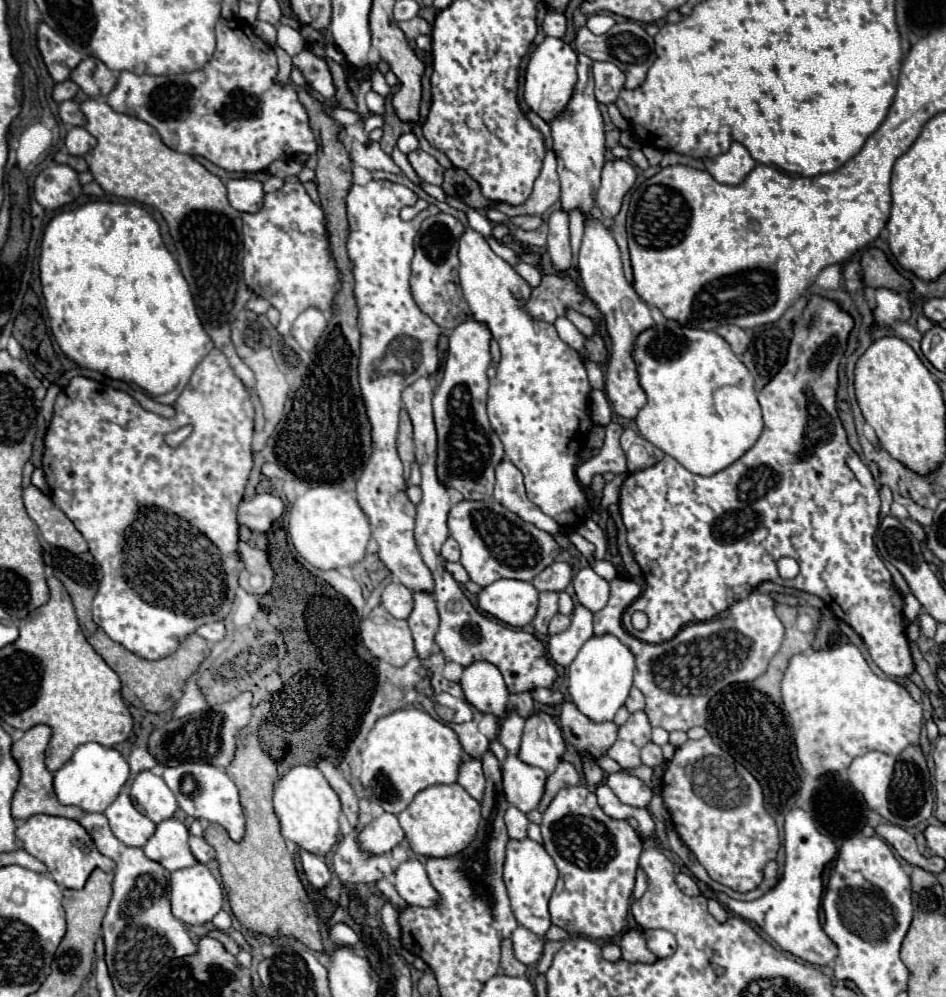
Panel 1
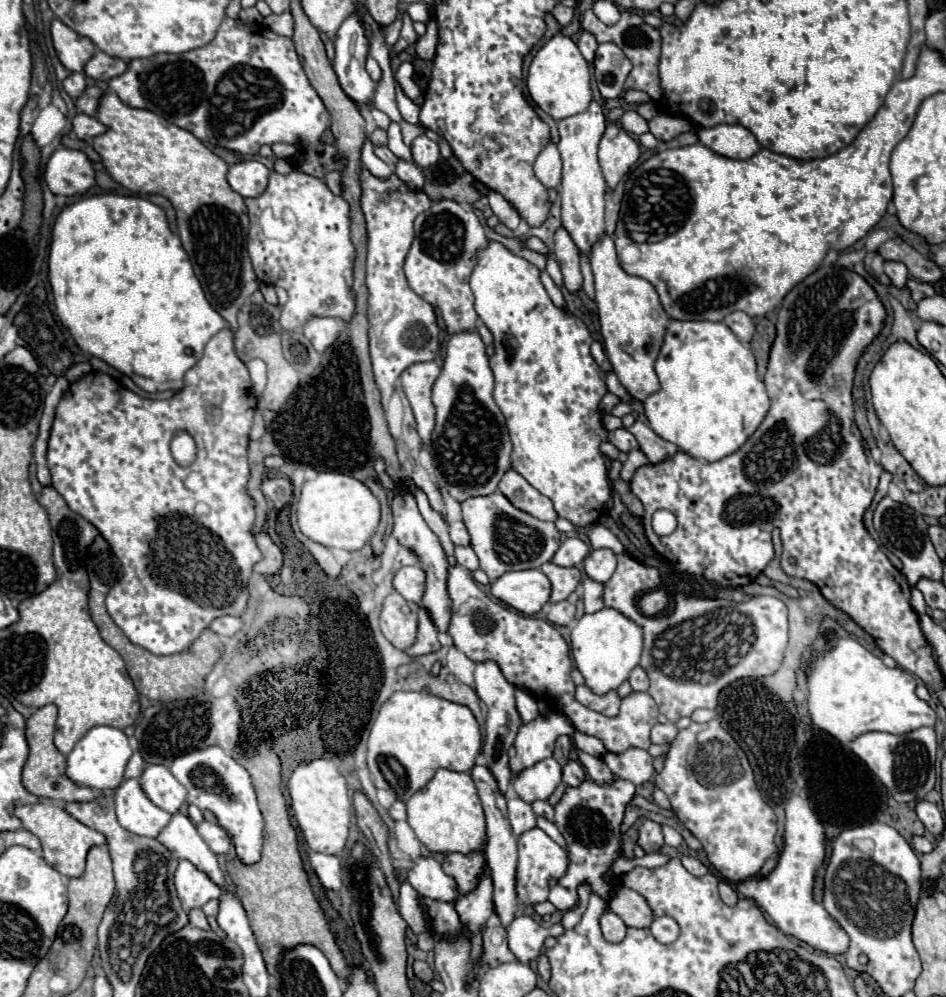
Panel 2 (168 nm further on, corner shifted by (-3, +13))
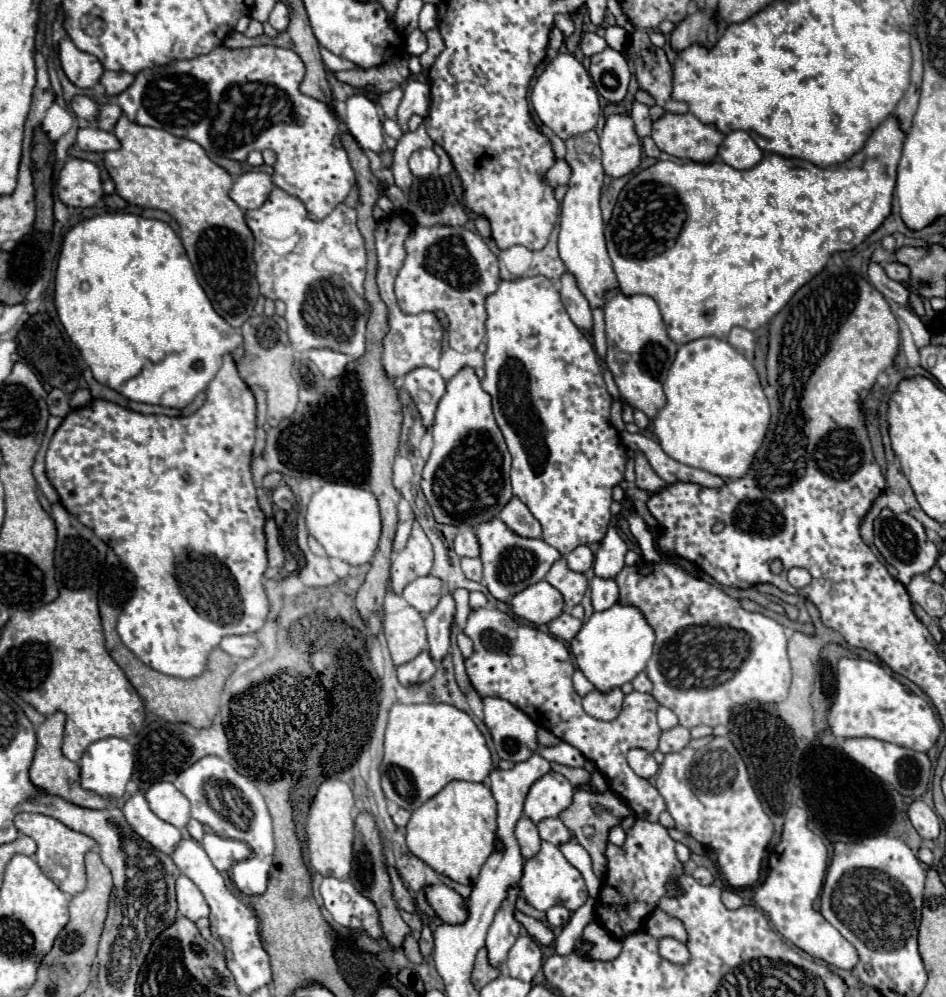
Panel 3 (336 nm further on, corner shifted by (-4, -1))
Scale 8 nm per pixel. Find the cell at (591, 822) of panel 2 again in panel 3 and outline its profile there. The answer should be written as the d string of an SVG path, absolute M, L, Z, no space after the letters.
M552 906L552 908L546 912L546 916L548 916L548 922L550 922L552 926L564 926L564 924L570 920L570 910L564 908L564 906Z

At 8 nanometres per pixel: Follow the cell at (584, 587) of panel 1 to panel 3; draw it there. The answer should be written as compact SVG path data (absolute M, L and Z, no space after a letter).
M612 520L608 534L604 536L604 540L600 542L600 548L596 552L596 560L594 560L594 568L592 568L594 574L604 580L616 578L616 574L624 568L626 552L628 552L626 542L618 536L616 520Z

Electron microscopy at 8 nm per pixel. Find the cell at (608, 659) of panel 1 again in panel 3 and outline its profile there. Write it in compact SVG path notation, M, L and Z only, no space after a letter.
M612 606L604 612L594 612L582 630L572 638L570 648L580 672L594 684L602 694L620 688L626 682L632 682L652 656L654 634L644 616L634 606Z

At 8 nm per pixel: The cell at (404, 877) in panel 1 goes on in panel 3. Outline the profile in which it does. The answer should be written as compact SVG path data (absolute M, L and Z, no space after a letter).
M444 884L426 886L426 900L442 922L462 924L468 916L464 898L456 890L452 890Z

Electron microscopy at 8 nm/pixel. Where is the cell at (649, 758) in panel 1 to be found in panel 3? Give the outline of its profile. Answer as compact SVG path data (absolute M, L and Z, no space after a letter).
M676 726L676 728L672 728L672 730L662 732L658 750L660 750L662 754L678 752L678 750L682 750L688 742L690 742L690 732L688 732L688 728L684 728L684 726Z

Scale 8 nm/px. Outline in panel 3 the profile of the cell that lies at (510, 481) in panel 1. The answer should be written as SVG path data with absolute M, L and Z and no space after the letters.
M512 496L512 500L502 508L502 512L498 516L500 516L500 520L504 520L508 524L510 530L514 530L520 536L526 536L526 538L542 536L540 522L532 516L528 506L516 496Z

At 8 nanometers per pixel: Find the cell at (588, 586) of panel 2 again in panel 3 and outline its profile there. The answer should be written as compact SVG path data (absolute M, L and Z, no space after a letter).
M594 578L594 580L590 582L590 590L592 590L592 608L594 608L596 612L608 610L610 606L616 604L618 590L616 590L616 582L614 582L614 580Z

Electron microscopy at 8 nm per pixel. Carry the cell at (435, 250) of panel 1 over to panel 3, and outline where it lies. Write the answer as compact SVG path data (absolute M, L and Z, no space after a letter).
M436 224L430 228L414 228L406 240L406 260L396 278L396 298L404 312L420 314L420 312L436 312L442 310L450 322L450 348L456 352L470 352L476 350L478 344L484 340L484 298L496 290L498 282L498 258L490 252L486 242L480 238L478 232L462 228L462 226L444 226Z

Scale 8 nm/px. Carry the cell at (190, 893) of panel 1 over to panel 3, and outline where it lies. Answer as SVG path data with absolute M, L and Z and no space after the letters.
M180 876L176 880L176 898L178 898L178 914L186 916L192 922L210 914L204 896L200 894L200 890L196 890L196 884L190 878Z

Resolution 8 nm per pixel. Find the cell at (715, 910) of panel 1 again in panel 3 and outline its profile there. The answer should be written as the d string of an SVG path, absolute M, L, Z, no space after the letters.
M724 890L722 892L722 902L724 902L724 906L728 908L728 910L738 910L744 902L742 902L742 898L734 892L734 890Z

